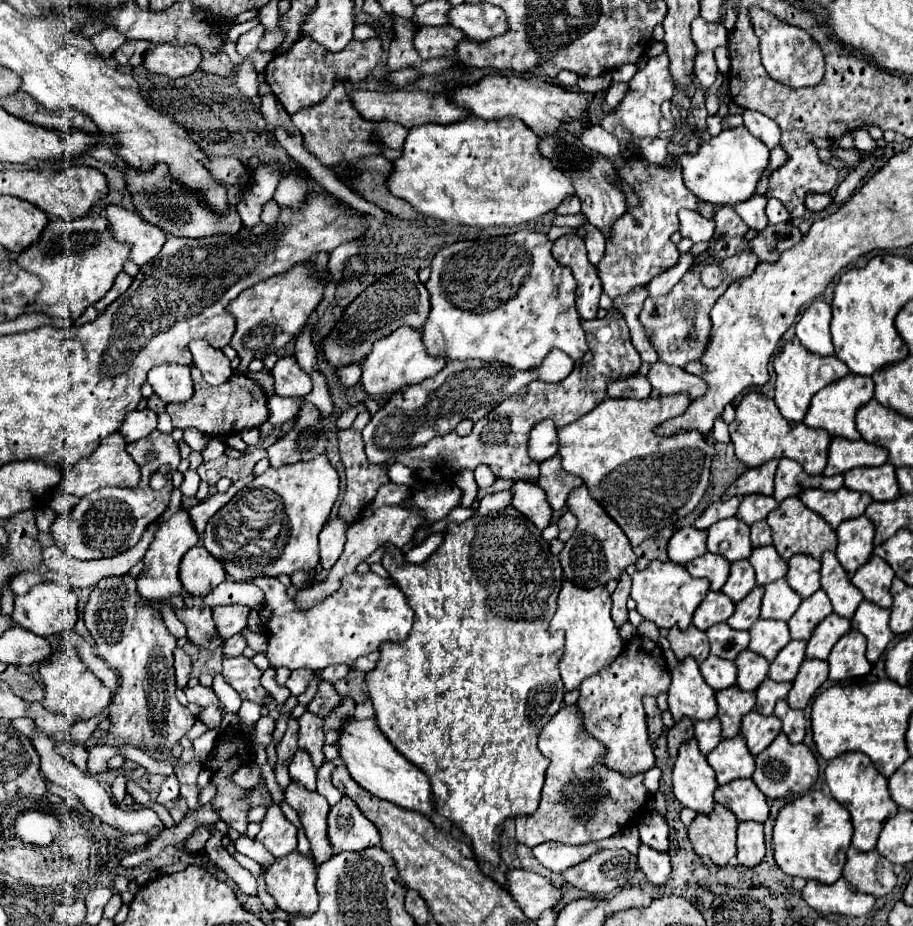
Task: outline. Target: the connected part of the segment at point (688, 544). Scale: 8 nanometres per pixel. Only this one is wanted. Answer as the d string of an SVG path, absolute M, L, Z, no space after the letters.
M696 527L678 529L668 541L668 557L672 563L686 565L690 559L696 559L706 553L706 531Z

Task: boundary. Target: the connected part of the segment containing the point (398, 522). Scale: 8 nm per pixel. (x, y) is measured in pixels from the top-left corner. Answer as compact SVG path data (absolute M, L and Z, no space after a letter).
M394 505L394 507L380 507L380 509L376 509L374 515L370 515L368 519L356 521L356 523L348 529L348 541L346 541L346 545L344 545L344 553L340 555L340 559L338 559L338 561L334 563L334 567L330 569L330 575L328 575L322 583L318 583L318 585L314 585L314 587L310 587L310 589L302 589L302 591L296 595L296 603L300 603L300 607L312 607L312 603L318 603L318 601L322 599L322 595L328 595L328 593L332 593L336 587L340 587L340 579L342 579L344 575L356 571L356 567L358 567L362 561L366 561L378 547L384 547L384 545L404 547L404 545L412 539L414 531L416 531L418 527L422 527L422 525L426 525L426 521L422 519L422 515L416 515L416 513L412 513L412 511L404 511L404 509L398 507L398 505Z

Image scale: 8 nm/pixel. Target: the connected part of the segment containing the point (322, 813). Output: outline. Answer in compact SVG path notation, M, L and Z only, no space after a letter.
M292 781L284 793L284 801L298 811L300 823L306 831L306 837L310 841L312 855L316 859L316 865L324 863L328 855L332 855L332 847L326 837L326 815L330 811L328 801L318 795L318 791L308 791L298 781Z

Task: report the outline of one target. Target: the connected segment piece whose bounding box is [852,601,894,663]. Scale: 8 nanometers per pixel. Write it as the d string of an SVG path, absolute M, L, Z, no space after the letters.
M862 601L852 617L852 629L860 631L868 641L866 657L870 663L876 663L886 645L892 641L894 633L888 627L890 609L882 609L872 605L870 601Z

